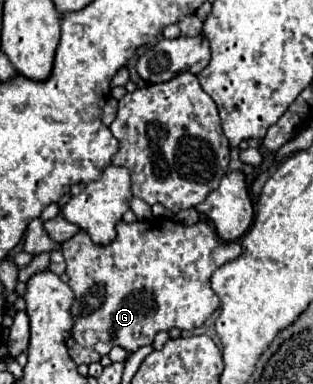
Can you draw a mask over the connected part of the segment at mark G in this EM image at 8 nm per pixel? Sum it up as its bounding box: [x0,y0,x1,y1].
[63,219,241,365]

